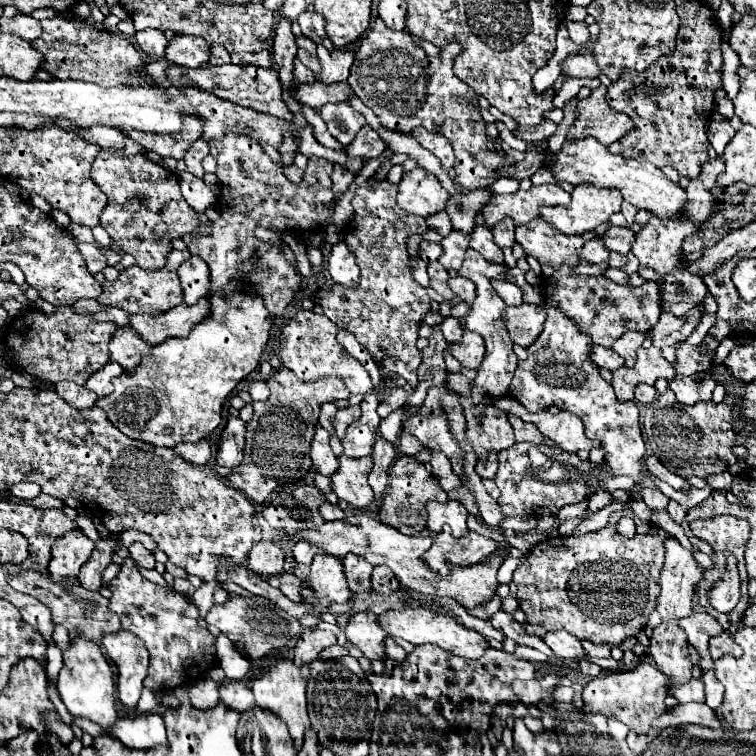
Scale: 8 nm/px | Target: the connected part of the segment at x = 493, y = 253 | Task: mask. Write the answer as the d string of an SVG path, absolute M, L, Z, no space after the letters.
M475 224L473 232L471 232L471 242L469 246L473 250L477 250L483 258L487 258L489 262L499 262L503 264L503 252L501 248L493 242L493 236L491 236L491 230L485 228L485 226L479 226Z

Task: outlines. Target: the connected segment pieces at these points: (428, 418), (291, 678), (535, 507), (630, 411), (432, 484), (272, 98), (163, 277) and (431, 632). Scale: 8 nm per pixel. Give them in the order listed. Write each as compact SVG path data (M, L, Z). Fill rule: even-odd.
M432 387L425 398L425 404L411 414L403 430L417 436L417 440L427 448L427 450L441 450L453 466L453 472L457 476L463 474L463 450L459 442L453 438L451 428L449 428L449 418L447 412L441 404L441 394L443 387Z
M277 658L277 662L261 676L251 680L251 690L255 694L255 704L263 710L269 710L277 716L281 716L289 728L291 738L295 740L295 746L299 748L303 742L305 728L309 728L309 718L307 718L307 700L305 700L305 686L309 680L309 668L297 666L289 658Z
M520 442L497 454L499 470L497 470L495 482L497 482L497 488L501 490L501 496L497 502L505 516L537 516L539 510L541 514L545 512L557 514L561 506L577 504L587 498L589 490L585 482L593 476L591 462L579 460L577 454L569 454L541 444L539 450L541 454L545 454L547 460L541 468L533 468L529 458L531 448L533 448L531 442Z
M545 308L547 320L539 338L527 348L529 358L517 362L517 370L511 380L509 394L519 400L529 412L557 406L579 416L585 424L585 436L597 440L605 450L603 464L613 476L629 476L635 482L645 480L645 444L639 428L639 408L635 402L619 402L613 386L599 374L595 362L591 362L591 338L581 334L577 326L557 308Z
M399 456L389 470L387 490L383 494L381 508L379 508L379 520L383 524L397 528L403 534L419 534L421 530L425 530L425 522L427 522L427 512L425 512L427 500L445 502L447 494L441 488L439 480L433 474L429 474L421 462L413 460L411 456Z
M203 64L201 68L191 70L191 68L183 68L183 66L171 66L167 70L167 76L173 82L173 86L177 86L177 88L197 86L197 88L203 88L203 90L219 96L219 98L231 100L239 106L245 106L245 108L253 108L257 112L271 114L271 116L277 116L277 118L287 120L287 122L291 122L291 118L293 118L291 110L287 110L287 102L283 102L279 76L277 76L277 72L273 72L273 68L235 66L235 64L225 64L225 66Z
M171 250L167 254L167 264L163 270L143 270L141 266L133 264L125 268L115 282L103 282L103 294L97 298L101 304L117 306L127 310L129 314L161 314L167 312L173 306L179 306L183 302L183 290L177 278L177 268L181 262L185 262L191 256L189 250Z
M405 608L401 610L387 610L383 614L379 614L379 626L383 626L385 634L389 634L391 638L403 638L411 644L437 644L443 650L453 650L453 654L463 656L463 658L471 658L477 660L483 656L485 648L489 646L485 636L481 636L475 630L467 630L465 626L461 626L451 614L441 614L441 612L431 612L427 608Z

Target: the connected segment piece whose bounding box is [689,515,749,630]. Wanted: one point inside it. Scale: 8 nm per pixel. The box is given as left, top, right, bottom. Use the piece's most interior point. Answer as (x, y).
(723, 532)

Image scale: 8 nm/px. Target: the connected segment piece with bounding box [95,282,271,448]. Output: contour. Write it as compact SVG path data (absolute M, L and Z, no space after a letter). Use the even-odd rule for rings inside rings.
M231 282L211 298L211 316L195 324L187 338L167 338L161 344L155 344L151 356L143 358L133 372L125 370L119 378L115 378L113 394L97 398L95 404L105 410L111 424L115 424L125 436L169 448L179 442L197 442L221 424L225 398L241 378L257 368L261 352L269 340L269 328L271 318L263 306L263 300L259 296L243 294L239 290L239 282Z

